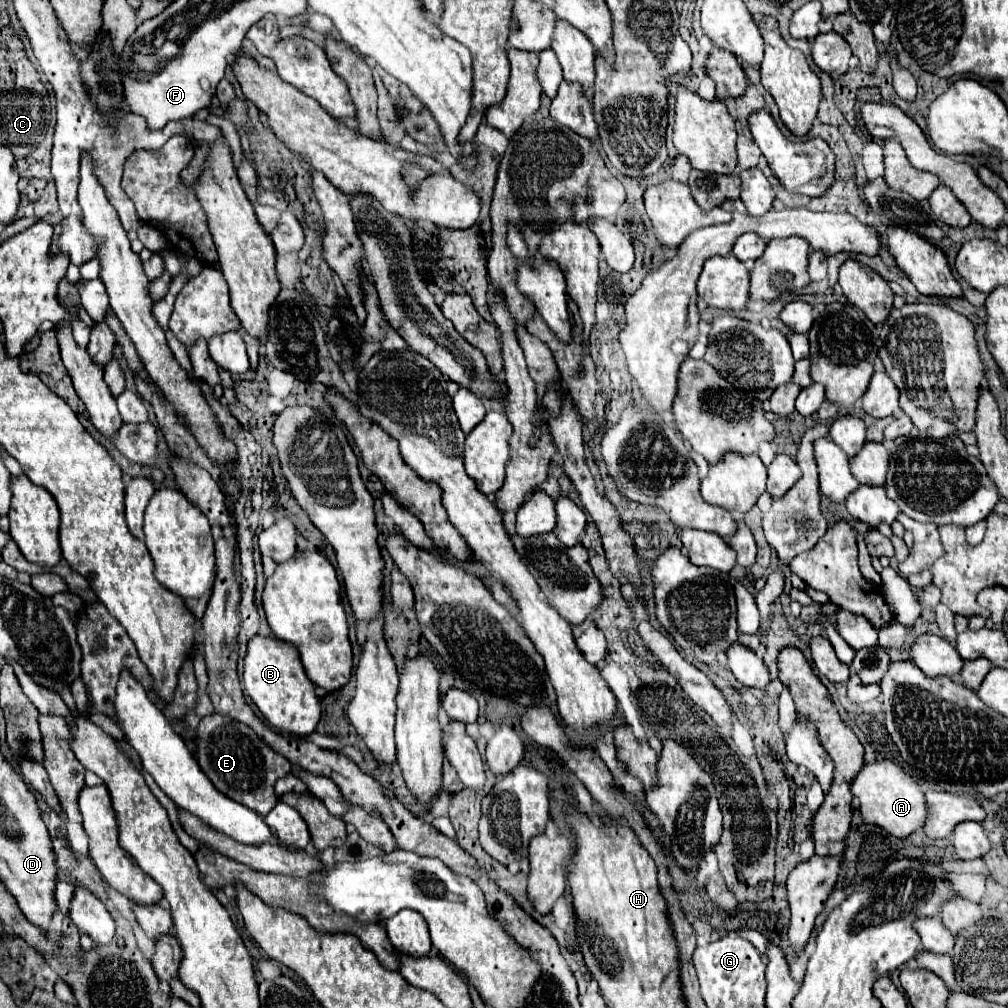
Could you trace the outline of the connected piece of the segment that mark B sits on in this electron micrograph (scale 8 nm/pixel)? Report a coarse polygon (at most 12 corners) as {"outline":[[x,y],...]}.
{"outline":[[251,638],[243,682],[275,730],[315,732],[321,706],[299,652]]}

